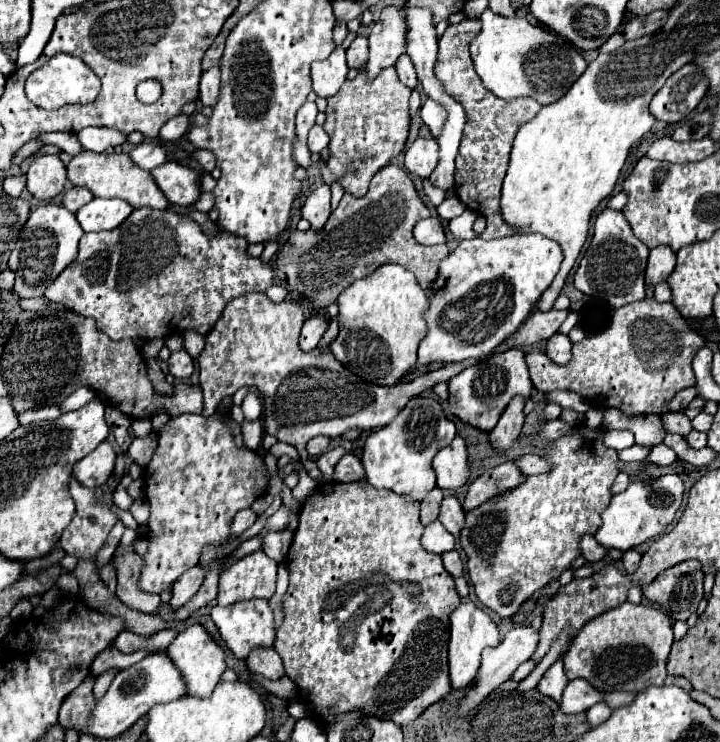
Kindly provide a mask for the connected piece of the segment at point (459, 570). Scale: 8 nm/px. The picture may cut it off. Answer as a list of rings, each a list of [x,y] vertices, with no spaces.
[[[457,551],[443,553],[441,559],[443,559],[443,567],[445,567],[445,571],[447,571],[451,577],[457,579],[457,577],[463,575],[463,565],[461,565],[461,559],[459,559],[459,553],[457,553]]]

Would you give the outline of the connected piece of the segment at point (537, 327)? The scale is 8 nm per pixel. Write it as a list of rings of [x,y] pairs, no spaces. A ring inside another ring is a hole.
[[[551,309],[547,313],[535,311],[517,329],[517,335],[511,335],[511,339],[505,339],[505,343],[501,343],[501,347],[497,347],[497,351],[493,353],[503,353],[503,351],[509,351],[513,347],[523,347],[523,345],[535,345],[543,339],[547,341],[549,337],[553,337],[553,333],[559,331],[565,317],[567,317],[567,311],[557,311],[557,309]]]

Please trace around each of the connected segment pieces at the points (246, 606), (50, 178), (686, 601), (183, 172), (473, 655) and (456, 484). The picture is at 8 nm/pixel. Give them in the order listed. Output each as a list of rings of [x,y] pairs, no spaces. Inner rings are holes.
[[[251,599],[251,601],[239,601],[229,607],[213,607],[211,619],[219,627],[221,639],[227,643],[227,647],[233,651],[235,657],[247,659],[249,653],[257,647],[273,647],[275,643],[275,619],[273,609],[269,607],[269,601],[265,599]]]
[[[41,155],[29,167],[27,191],[39,201],[53,201],[63,193],[67,183],[67,169],[57,155]]]
[[[695,559],[663,571],[651,585],[643,587],[643,595],[657,603],[673,621],[687,621],[703,599],[703,571]]]
[[[165,163],[153,169],[151,175],[173,205],[189,207],[201,195],[201,171],[179,163]]]
[[[463,601],[449,617],[451,623],[451,635],[449,635],[449,679],[453,681],[453,689],[465,689],[471,685],[471,681],[477,675],[477,669],[481,665],[481,651],[485,647],[497,647],[501,643],[499,639],[499,629],[491,621],[491,617],[481,611],[475,603]]]
[[[457,435],[451,445],[441,449],[433,459],[433,469],[437,473],[437,487],[439,489],[459,489],[471,477],[471,463],[465,441]]]

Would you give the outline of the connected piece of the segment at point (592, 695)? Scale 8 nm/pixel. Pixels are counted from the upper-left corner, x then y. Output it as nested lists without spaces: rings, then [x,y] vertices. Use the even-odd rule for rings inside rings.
[[[575,679],[569,681],[569,685],[565,687],[563,693],[563,703],[561,703],[561,711],[563,713],[581,713],[591,709],[593,705],[603,701],[603,693],[597,691],[595,687],[591,687],[585,679]]]

